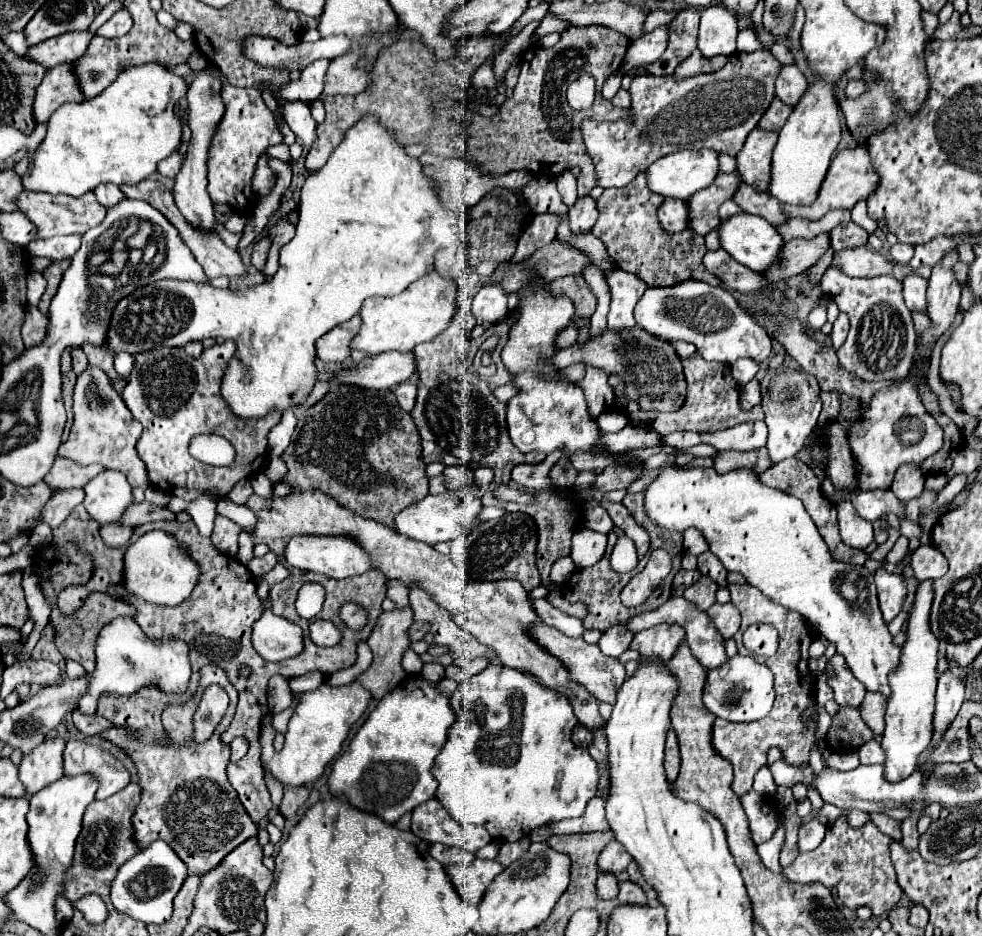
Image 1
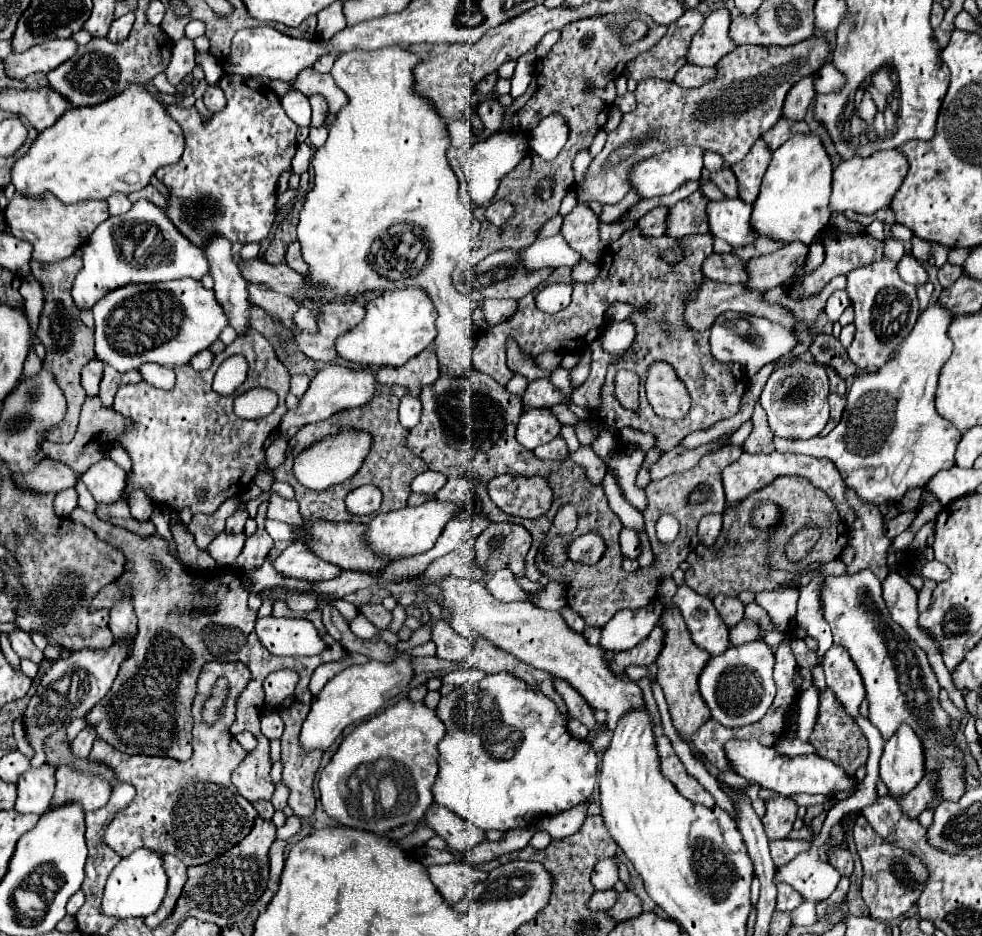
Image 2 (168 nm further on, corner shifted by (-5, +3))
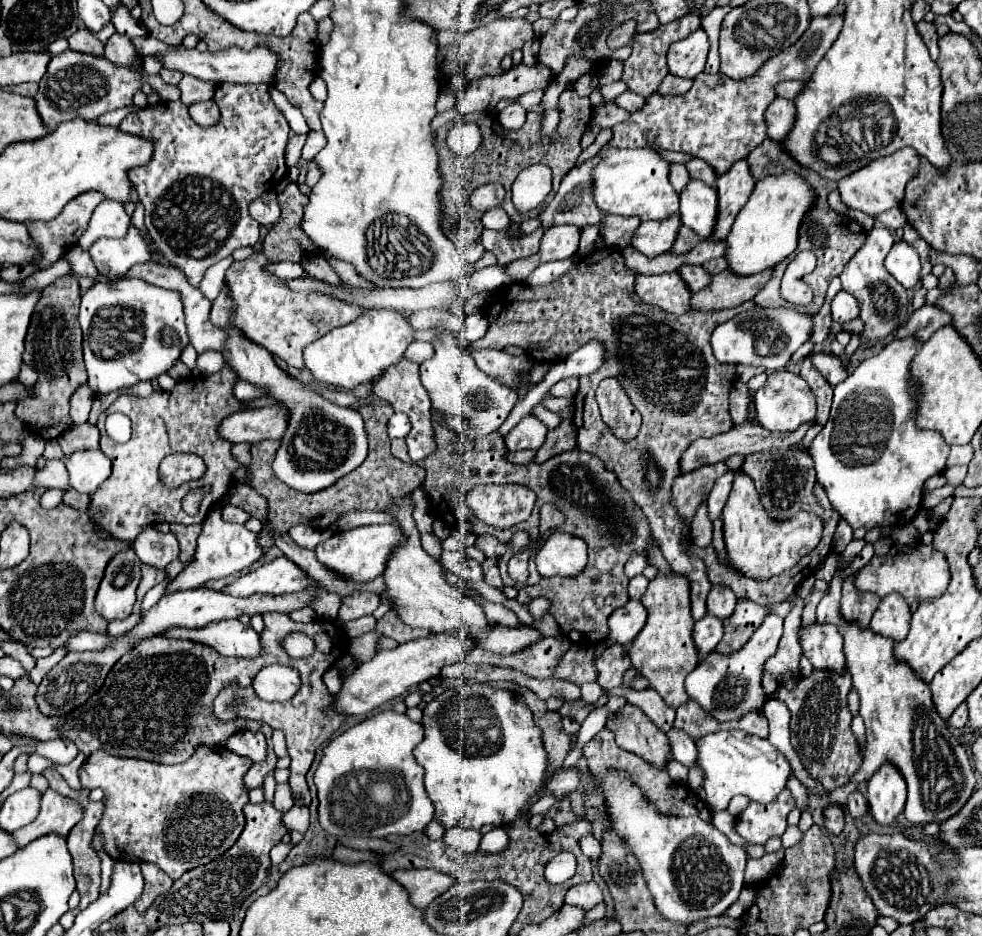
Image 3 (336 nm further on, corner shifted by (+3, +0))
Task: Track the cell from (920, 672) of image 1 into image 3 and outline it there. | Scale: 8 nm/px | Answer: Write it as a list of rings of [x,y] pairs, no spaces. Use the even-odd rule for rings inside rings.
[[[885,762],[869,778],[867,800],[871,806],[871,816],[879,824],[891,824],[903,810],[907,800],[907,784],[903,774],[891,762]]]

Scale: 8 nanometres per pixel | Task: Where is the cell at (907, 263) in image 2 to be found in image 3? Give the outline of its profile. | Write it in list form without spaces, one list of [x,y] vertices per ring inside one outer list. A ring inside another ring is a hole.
[[[897,242],[891,252],[885,258],[885,268],[891,272],[891,276],[903,284],[905,288],[913,288],[919,282],[919,270],[921,270],[921,262],[917,252],[913,250],[913,246],[909,246],[907,242]]]

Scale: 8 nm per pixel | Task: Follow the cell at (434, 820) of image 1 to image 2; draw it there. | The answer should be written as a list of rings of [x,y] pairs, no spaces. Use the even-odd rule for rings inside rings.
[[[433,803],[425,815],[427,825],[455,851],[471,851],[475,845],[479,845],[485,835],[475,825],[469,825],[467,821],[459,819],[455,813],[447,811],[445,807]]]

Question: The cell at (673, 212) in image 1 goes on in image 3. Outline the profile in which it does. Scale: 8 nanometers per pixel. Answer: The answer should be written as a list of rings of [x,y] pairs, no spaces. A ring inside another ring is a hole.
[[[603,216],[601,232],[609,246],[623,250],[623,248],[631,246],[631,238],[639,224],[641,224],[641,220],[631,218],[631,216],[625,216],[625,218],[623,216]]]

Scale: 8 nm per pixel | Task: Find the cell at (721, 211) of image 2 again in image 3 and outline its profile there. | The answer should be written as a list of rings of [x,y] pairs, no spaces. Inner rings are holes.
[[[691,180],[687,190],[679,194],[681,198],[681,222],[695,230],[701,238],[711,238],[717,226],[717,214],[719,214],[719,196],[715,194],[715,188]]]

